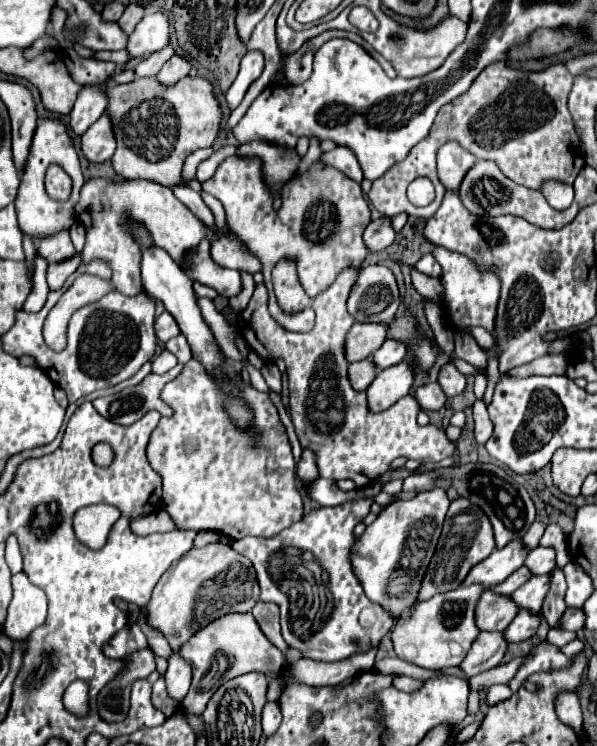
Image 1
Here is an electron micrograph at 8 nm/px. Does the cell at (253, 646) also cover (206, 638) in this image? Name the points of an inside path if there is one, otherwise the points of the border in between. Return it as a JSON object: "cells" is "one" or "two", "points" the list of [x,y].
{"cells":"one","points":[[230,640]]}

